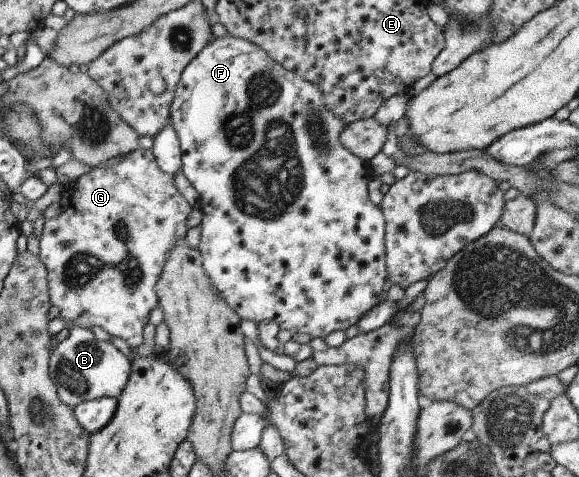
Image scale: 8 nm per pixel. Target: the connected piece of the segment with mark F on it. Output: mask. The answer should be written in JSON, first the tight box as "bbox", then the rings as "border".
{"bbox":[169,34,387,338],"border":[[[226,34],[220,38],[215,38],[210,44],[206,44],[194,57],[191,62],[183,69],[180,74],[179,82],[177,82],[173,100],[171,101],[169,110],[169,124],[175,129],[179,144],[180,144],[180,167],[183,176],[189,181],[189,184],[193,186],[195,192],[198,193],[197,208],[202,212],[203,218],[200,222],[200,241],[198,244],[198,251],[201,255],[202,267],[204,268],[205,274],[209,277],[212,285],[219,296],[229,305],[229,308],[233,310],[237,316],[243,320],[253,320],[256,324],[261,321],[275,321],[275,324],[280,329],[289,330],[289,332],[303,332],[309,334],[310,338],[324,338],[333,330],[345,330],[349,326],[356,324],[357,320],[363,316],[370,308],[377,306],[381,301],[385,300],[385,289],[387,288],[387,271],[385,266],[385,245],[384,245],[384,218],[379,206],[374,205],[368,197],[367,190],[367,178],[370,175],[368,167],[365,162],[359,160],[354,154],[347,152],[340,143],[338,138],[339,133],[343,130],[343,127],[347,124],[342,121],[341,118],[337,117],[327,106],[325,97],[321,94],[321,91],[313,84],[297,78],[295,74],[283,70],[281,65],[271,60],[265,54],[264,50],[261,50],[257,45],[252,42],[240,39],[237,37],[231,37]]]}

